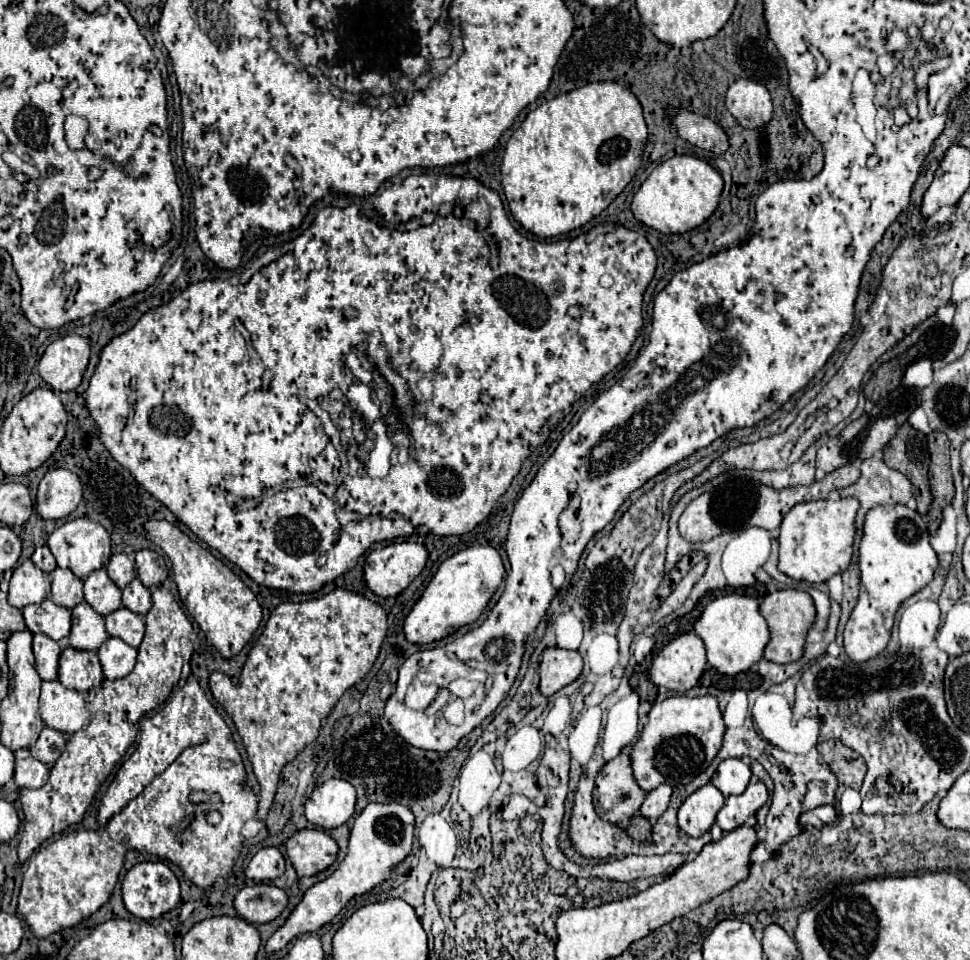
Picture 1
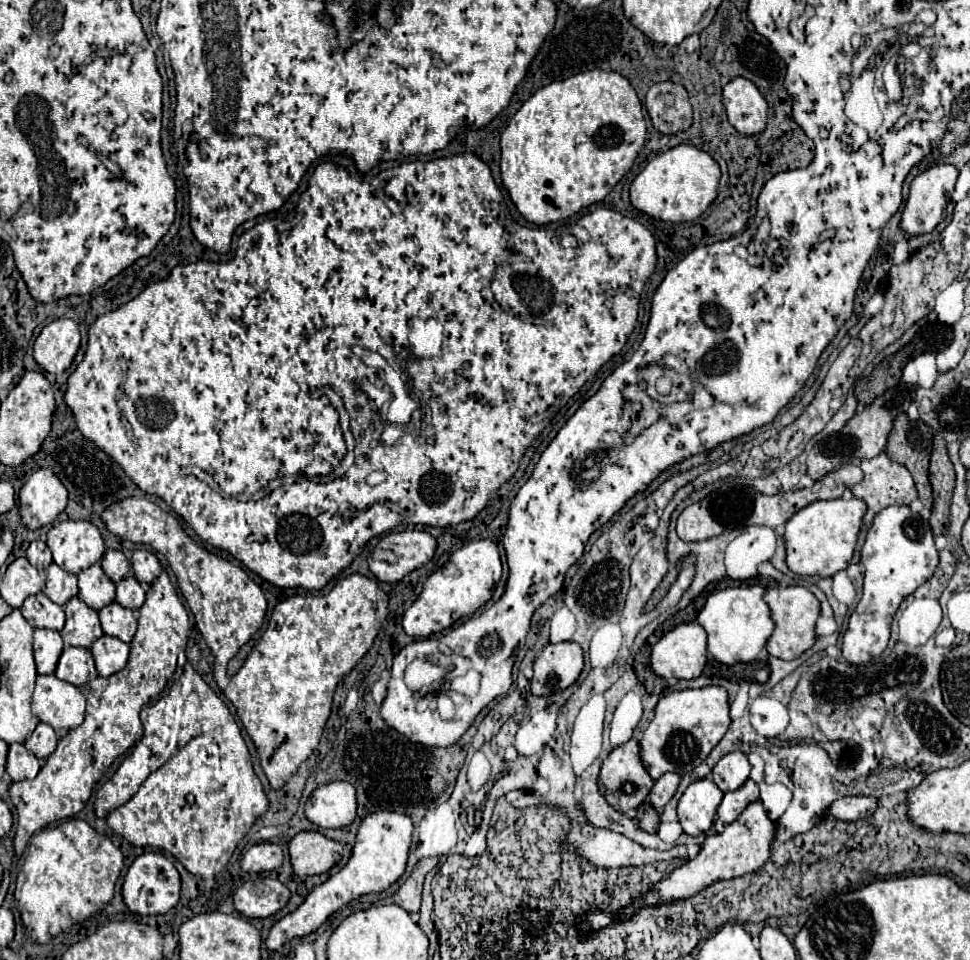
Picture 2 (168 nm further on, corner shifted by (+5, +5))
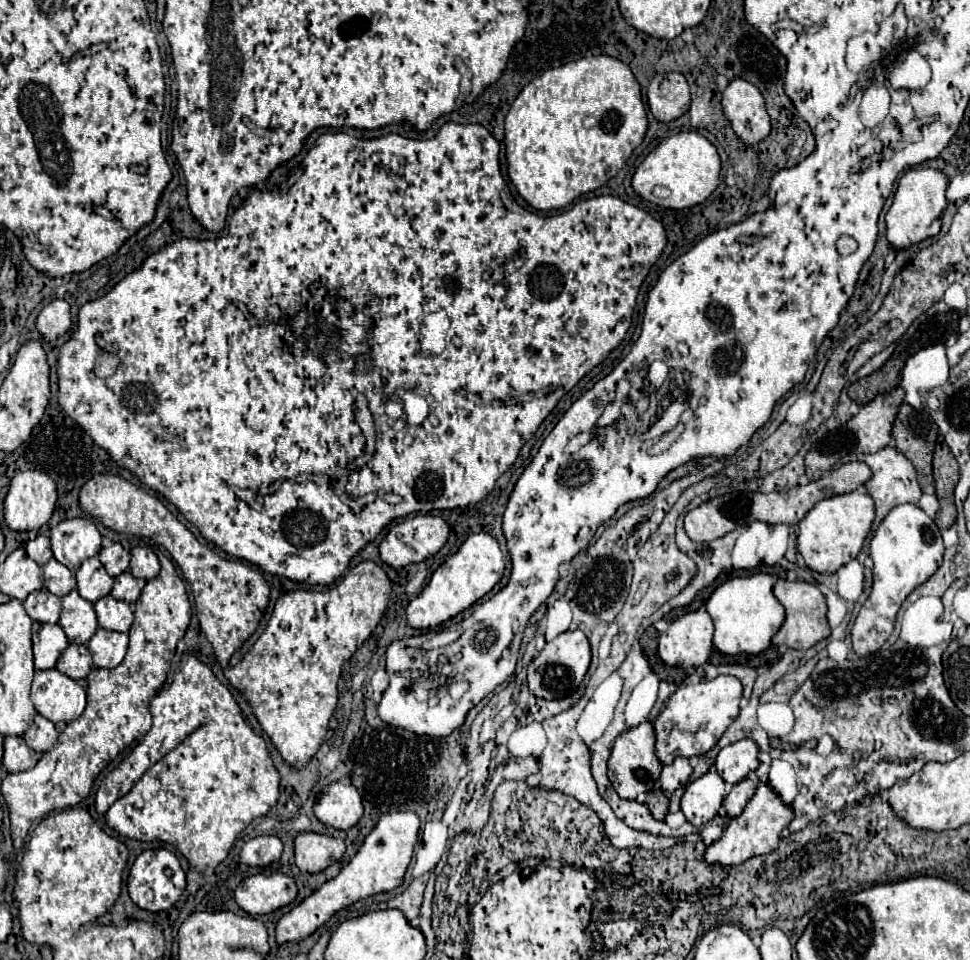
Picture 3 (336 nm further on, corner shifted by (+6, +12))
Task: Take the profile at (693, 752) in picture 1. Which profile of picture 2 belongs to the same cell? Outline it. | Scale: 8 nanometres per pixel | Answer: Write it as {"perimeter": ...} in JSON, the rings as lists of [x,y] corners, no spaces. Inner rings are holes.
{"perimeter":[[[711,685],[703,689],[673,691],[661,697],[655,707],[655,717],[641,739],[641,759],[653,779],[659,779],[667,771],[689,773],[713,751],[729,725],[729,695],[723,687]]]}

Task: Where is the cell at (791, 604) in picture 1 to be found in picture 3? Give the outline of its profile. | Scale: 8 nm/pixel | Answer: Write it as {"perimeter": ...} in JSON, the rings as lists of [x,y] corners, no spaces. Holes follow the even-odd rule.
{"perimeter":[[[778,580],[774,584],[774,596],[786,610],[786,620],[780,626],[780,630],[774,634],[772,644],[784,644],[794,650],[806,650],[814,646],[816,642],[830,636],[830,628],[826,622],[826,600],[818,586],[808,582],[790,582],[790,580]]]}

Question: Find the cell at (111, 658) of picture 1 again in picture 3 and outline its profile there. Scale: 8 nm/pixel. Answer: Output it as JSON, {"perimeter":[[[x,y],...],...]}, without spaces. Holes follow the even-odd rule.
{"perimeter":[[[100,628],[88,642],[88,648],[98,668],[116,668],[128,650],[128,634]]]}

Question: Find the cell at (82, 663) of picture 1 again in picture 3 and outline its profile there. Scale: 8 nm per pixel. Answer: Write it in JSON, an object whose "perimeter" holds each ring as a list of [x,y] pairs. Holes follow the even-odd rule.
{"perimeter":[[[70,644],[62,652],[62,656],[56,664],[56,670],[70,676],[72,680],[84,680],[88,676],[90,668],[92,668],[92,656],[90,656],[88,646],[84,646],[84,644]]]}

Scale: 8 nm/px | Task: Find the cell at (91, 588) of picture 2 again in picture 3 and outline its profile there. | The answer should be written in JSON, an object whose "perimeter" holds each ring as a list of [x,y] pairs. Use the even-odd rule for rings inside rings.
{"perimeter":[[[90,558],[78,568],[76,580],[78,580],[80,596],[86,598],[88,602],[96,602],[96,600],[108,596],[112,590],[112,584],[114,584],[114,578],[104,570],[104,566],[98,558]]]}

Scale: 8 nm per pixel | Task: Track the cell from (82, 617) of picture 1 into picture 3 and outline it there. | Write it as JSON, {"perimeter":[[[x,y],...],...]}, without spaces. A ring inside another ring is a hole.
{"perimeter":[[[76,590],[62,598],[62,630],[70,642],[86,644],[98,630],[94,606],[84,600]]]}

